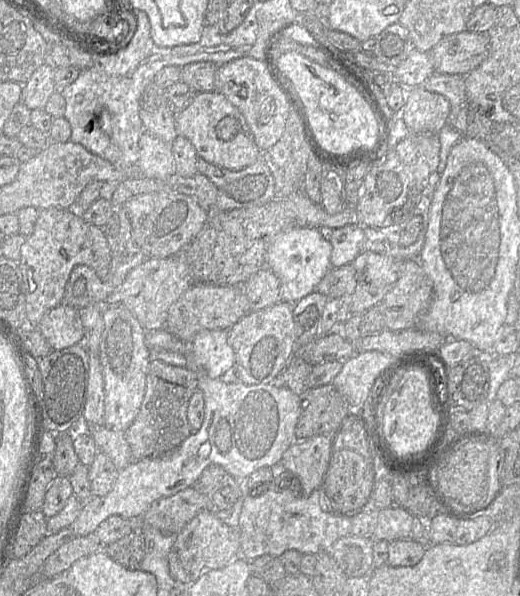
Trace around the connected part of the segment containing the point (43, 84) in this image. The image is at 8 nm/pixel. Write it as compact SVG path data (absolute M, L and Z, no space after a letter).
M43 63L30 79L22 84L20 102L31 111L44 109L49 97L55 92L55 70L52 63Z

